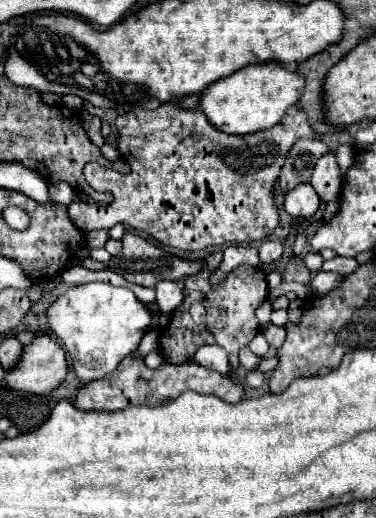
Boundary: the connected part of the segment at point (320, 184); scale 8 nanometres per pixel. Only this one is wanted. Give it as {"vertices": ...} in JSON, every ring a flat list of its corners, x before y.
{"vertices":[[329,152,327,156,323,156,313,170,311,176,311,186,315,188,315,192,321,196,321,200,329,202,329,200,337,200,341,194,341,172,339,166,335,164,335,154]]}

